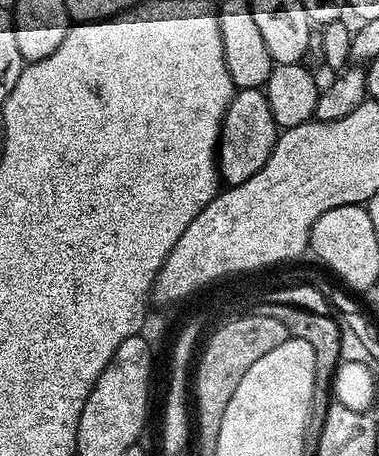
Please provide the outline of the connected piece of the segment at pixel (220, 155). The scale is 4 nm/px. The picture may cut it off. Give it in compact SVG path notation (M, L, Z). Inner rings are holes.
M263 89L236 90L220 125L220 141L216 147L216 164L223 185L246 184L246 180L258 173L272 155L277 137L278 127Z

